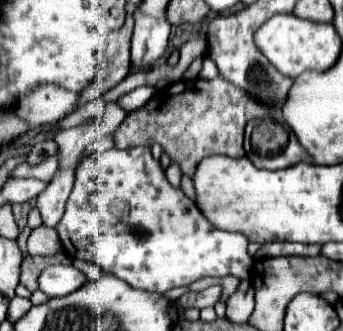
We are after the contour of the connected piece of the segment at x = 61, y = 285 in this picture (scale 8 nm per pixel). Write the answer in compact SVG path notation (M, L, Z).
M73 265L47 267L39 277L39 289L49 297L63 297L87 283L87 275Z

